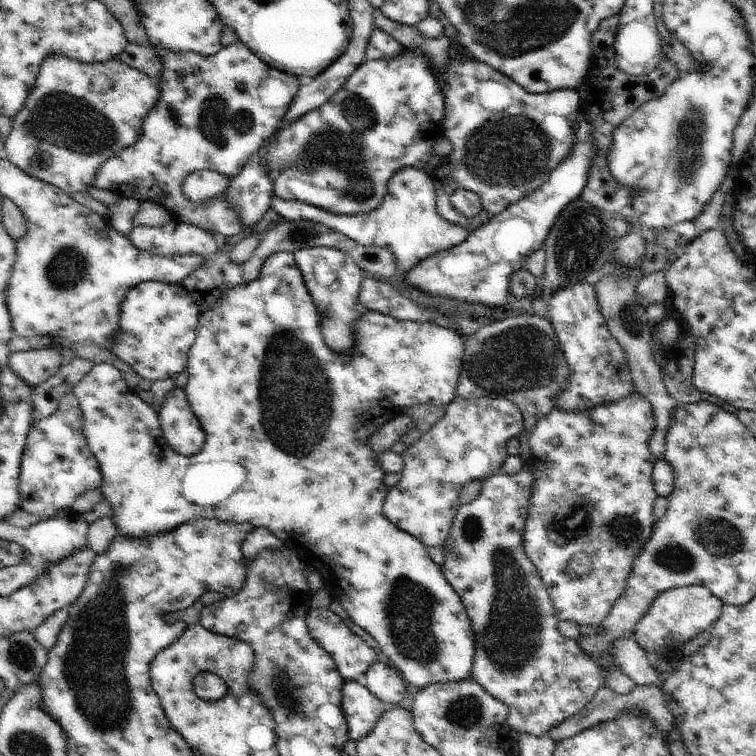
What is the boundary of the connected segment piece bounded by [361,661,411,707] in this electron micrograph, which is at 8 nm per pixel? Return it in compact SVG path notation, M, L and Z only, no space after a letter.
M376 662L362 676L361 681L370 693L391 706L398 706L404 700L406 690L411 689L404 678L390 665L390 663Z

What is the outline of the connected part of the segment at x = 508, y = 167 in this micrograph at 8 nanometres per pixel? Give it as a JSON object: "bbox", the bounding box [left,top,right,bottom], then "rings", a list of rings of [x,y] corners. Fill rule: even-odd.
{"bbox":[430,56,581,233],"rings":[[[450,56],[446,68],[443,79],[447,82],[445,86],[448,86],[448,90],[444,95],[451,100],[446,100],[445,117],[440,124],[454,149],[441,165],[430,172],[430,176],[433,178],[435,194],[438,194],[438,215],[472,233],[514,202],[537,190],[550,177],[556,166],[571,154],[575,133],[579,128],[581,98],[576,89],[559,89],[541,94],[528,93],[512,78],[469,57],[466,60],[460,58],[454,61]],[[457,189],[466,189],[478,194],[482,212],[474,217],[458,214],[451,200],[448,200],[448,196],[451,197]]]}

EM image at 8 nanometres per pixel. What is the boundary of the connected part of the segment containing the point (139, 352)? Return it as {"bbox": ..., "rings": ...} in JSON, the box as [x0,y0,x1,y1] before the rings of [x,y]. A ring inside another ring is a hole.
{"bbox":[112,281,196,379],"rings":[[[145,281],[129,291],[121,307],[118,335],[112,352],[143,379],[175,378],[187,370],[189,351],[196,338],[195,299],[181,285]]]}

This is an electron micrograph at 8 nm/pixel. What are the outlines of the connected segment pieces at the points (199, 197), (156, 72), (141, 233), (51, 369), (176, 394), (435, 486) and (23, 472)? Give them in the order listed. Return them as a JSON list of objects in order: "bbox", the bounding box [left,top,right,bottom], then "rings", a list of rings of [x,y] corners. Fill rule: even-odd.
[{"bbox":[181,169,231,205],"rings":[[[199,169],[186,176],[181,190],[187,200],[201,205],[226,192],[231,180],[218,172]]]},{"bbox":[118,42,164,78],"rings":[[[129,42],[118,58],[124,64],[130,66],[130,68],[148,74],[150,78],[159,78],[164,71],[162,60],[158,56],[155,47],[147,47]]]},{"bbox":[129,219,218,257],"rings":[[[177,219],[162,227],[136,226],[129,240],[136,248],[156,255],[206,257],[218,250],[212,233]]]},{"bbox":[9,348,62,387],"rings":[[[44,348],[13,353],[9,359],[9,366],[23,382],[38,387],[60,371],[61,361],[62,353],[52,348]]]},{"bbox":[160,387,205,457],"rings":[[[174,387],[160,408],[161,432],[171,450],[184,457],[200,453],[205,444],[205,433],[189,406],[184,390]]]},{"bbox":[383,397,525,547],"rings":[[[455,397],[446,408],[444,417],[402,453],[403,470],[397,486],[389,489],[383,505],[385,518],[399,530],[414,536],[426,547],[444,546],[461,508],[459,497],[464,486],[473,481],[484,481],[499,473],[507,458],[509,441],[525,434],[524,418],[516,404],[497,397],[462,399]]]},{"bbox":[19,394,101,520],"rings":[[[66,394],[50,417],[33,424],[26,438],[19,473],[19,508],[42,520],[71,508],[77,498],[101,488],[101,467],[87,446],[79,398]]]}]

